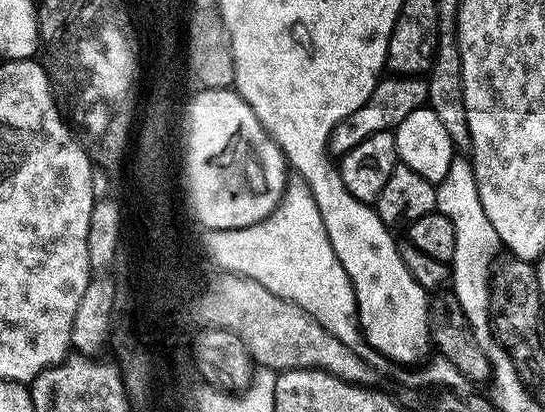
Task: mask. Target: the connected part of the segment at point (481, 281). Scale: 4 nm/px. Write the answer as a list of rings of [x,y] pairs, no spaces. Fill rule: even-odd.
[[[454,155],[451,170],[447,170],[447,174],[437,185],[436,211],[447,214],[447,218],[451,218],[455,226],[455,254],[451,261],[452,295],[457,297],[459,306],[465,311],[465,316],[474,329],[489,328],[491,324],[491,273],[498,259],[497,251],[501,252],[503,245],[499,234],[495,234],[495,226],[491,226],[487,213],[483,211],[483,202],[479,202],[479,188],[475,182],[473,165],[464,155]]]

